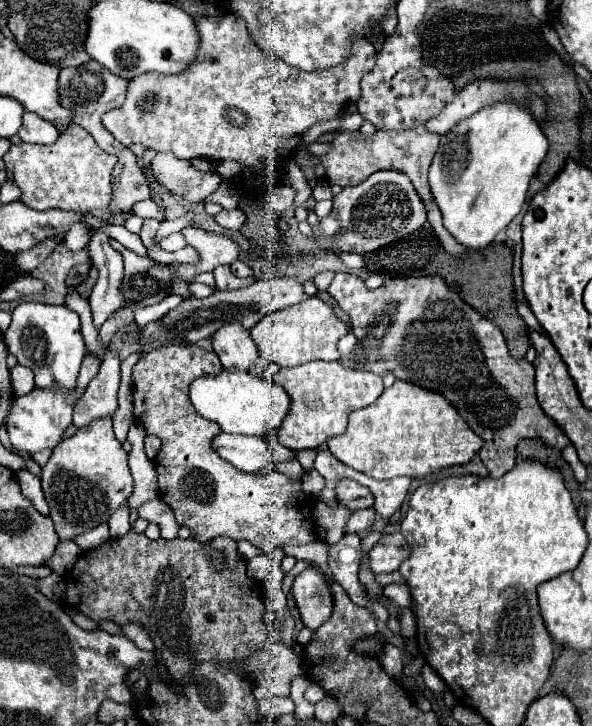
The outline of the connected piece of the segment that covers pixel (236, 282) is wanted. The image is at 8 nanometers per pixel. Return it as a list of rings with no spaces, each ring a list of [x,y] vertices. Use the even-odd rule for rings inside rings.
[[[220,265],[214,269],[214,279],[216,279],[216,287],[222,289],[222,291],[234,291],[234,289],[242,289],[242,287],[248,287],[252,285],[256,279],[254,277],[248,277],[248,279],[240,279],[236,275],[232,275],[230,267],[228,265]]]

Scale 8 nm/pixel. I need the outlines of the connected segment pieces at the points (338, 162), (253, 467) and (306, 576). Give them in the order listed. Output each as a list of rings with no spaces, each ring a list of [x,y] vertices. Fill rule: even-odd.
[[[424,125],[414,127],[414,133],[406,131],[404,139],[396,131],[390,131],[390,133],[378,131],[372,139],[364,139],[360,135],[360,131],[342,131],[332,141],[330,151],[320,157],[320,163],[326,169],[328,183],[340,185],[340,187],[354,187],[376,171],[386,171],[386,169],[400,171],[400,173],[408,175],[408,179],[416,187],[416,193],[420,195],[420,199],[426,205],[430,205],[434,201],[432,201],[432,193],[428,189],[428,167],[432,163],[434,153],[438,151],[438,143],[440,143],[440,135],[430,133]],[[408,135],[410,135],[410,139],[408,139]]]
[[[220,433],[212,441],[214,451],[218,455],[246,473],[262,471],[270,461],[296,461],[296,449],[280,445],[280,457],[276,457],[270,449],[266,437],[242,437],[242,435],[226,435]]]
[[[316,567],[306,569],[294,579],[292,595],[306,627],[318,629],[324,621],[330,619],[334,611],[334,597],[326,575]]]

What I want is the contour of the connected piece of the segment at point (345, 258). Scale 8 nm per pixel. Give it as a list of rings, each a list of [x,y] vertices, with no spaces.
[[[341,253],[337,256],[352,269],[360,269],[366,266],[366,261],[363,256],[347,253]]]

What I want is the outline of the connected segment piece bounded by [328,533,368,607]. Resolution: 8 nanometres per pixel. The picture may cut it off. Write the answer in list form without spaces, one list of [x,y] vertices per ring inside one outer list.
[[[346,533],[338,543],[330,545],[328,551],[328,569],[336,583],[344,587],[348,597],[360,605],[368,605],[368,595],[358,581],[358,565],[362,557],[360,537],[356,533]]]

